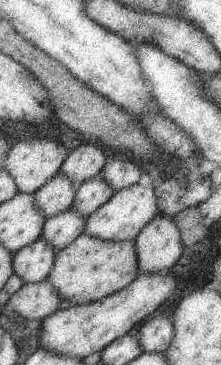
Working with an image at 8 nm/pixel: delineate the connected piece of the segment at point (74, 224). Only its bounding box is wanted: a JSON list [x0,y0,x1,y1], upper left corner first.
[41,208,86,252]

